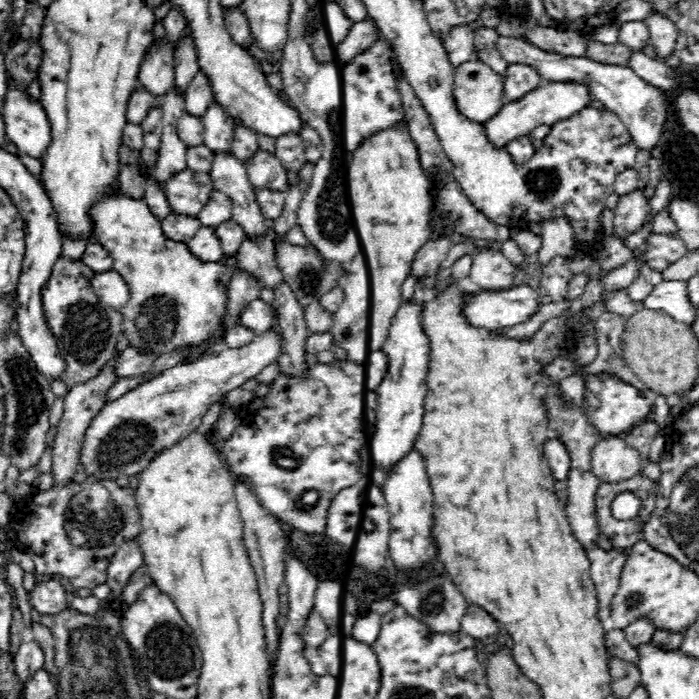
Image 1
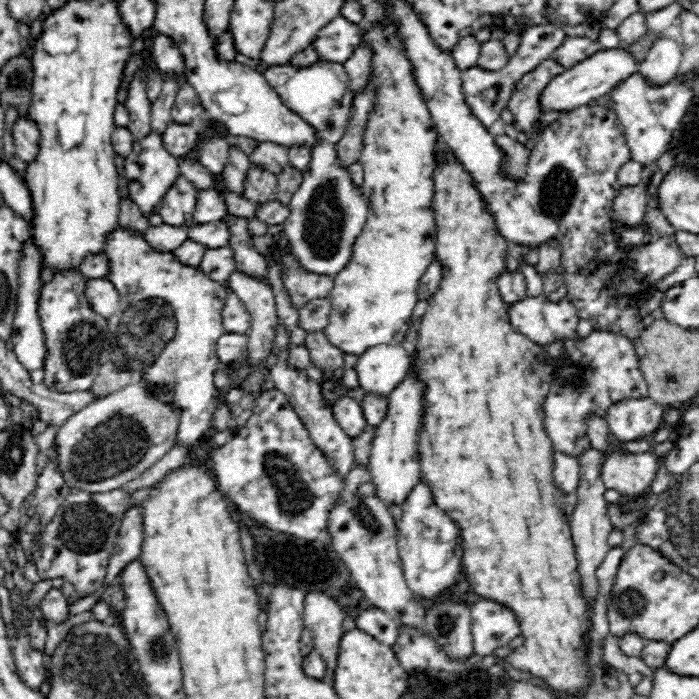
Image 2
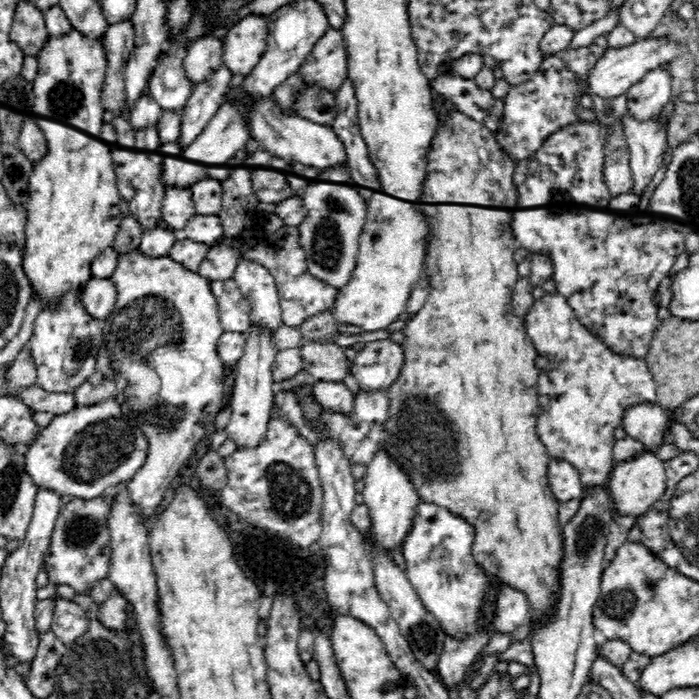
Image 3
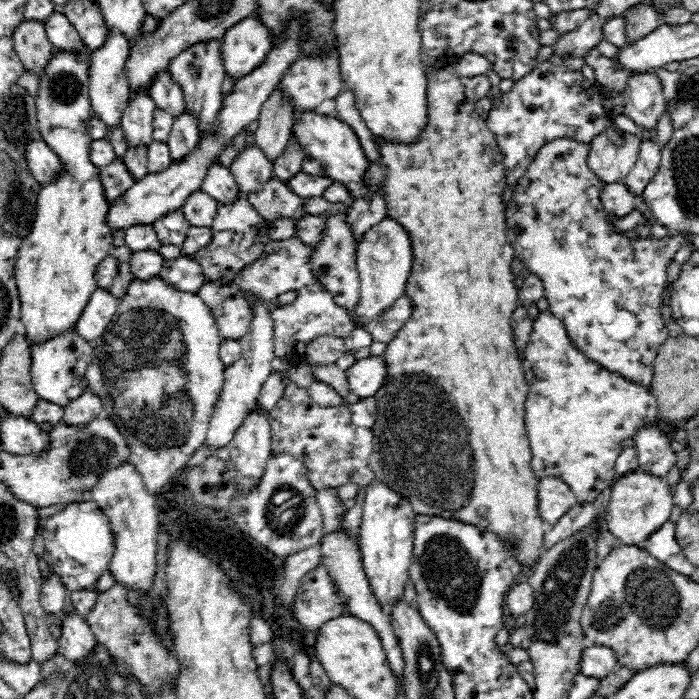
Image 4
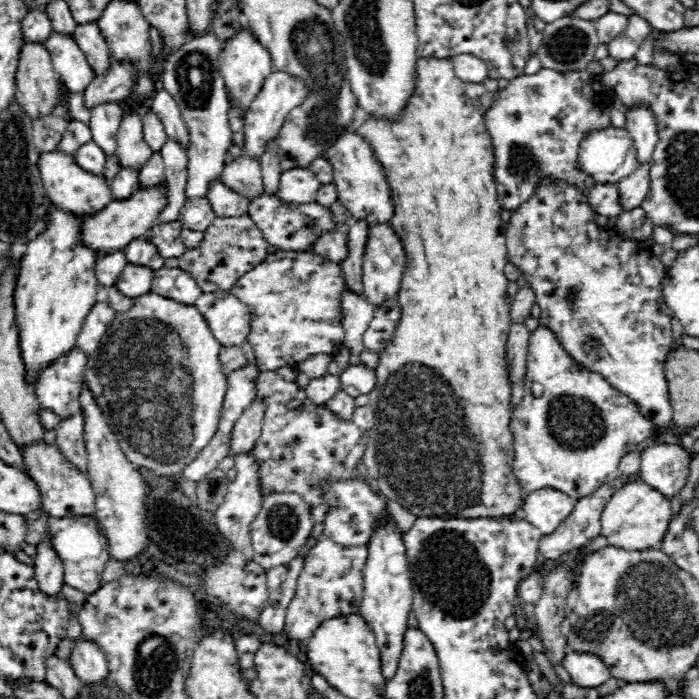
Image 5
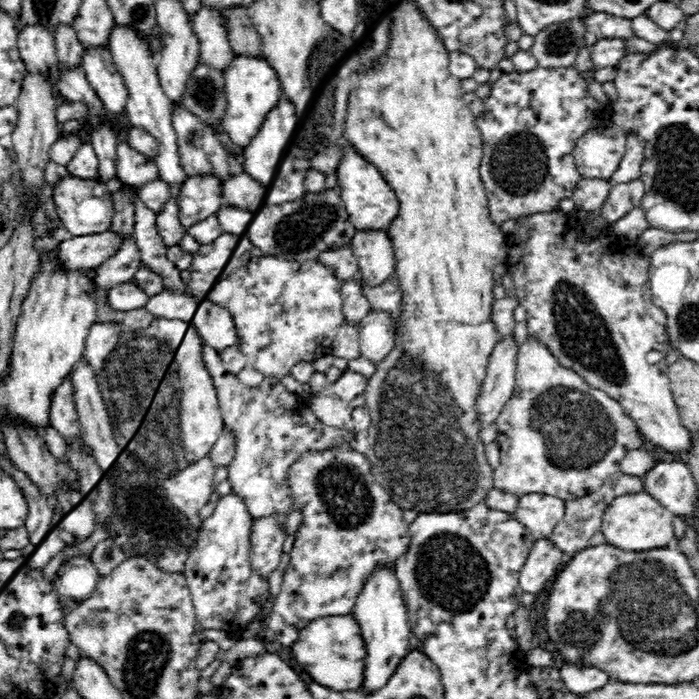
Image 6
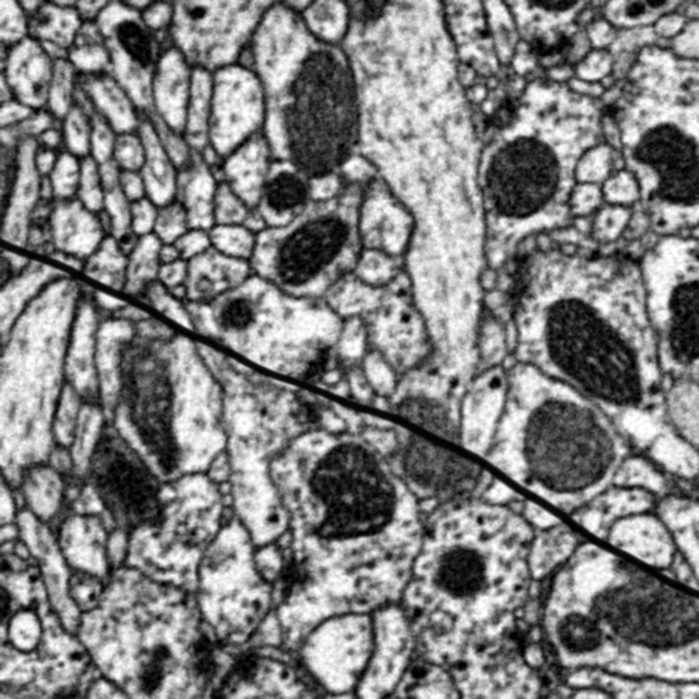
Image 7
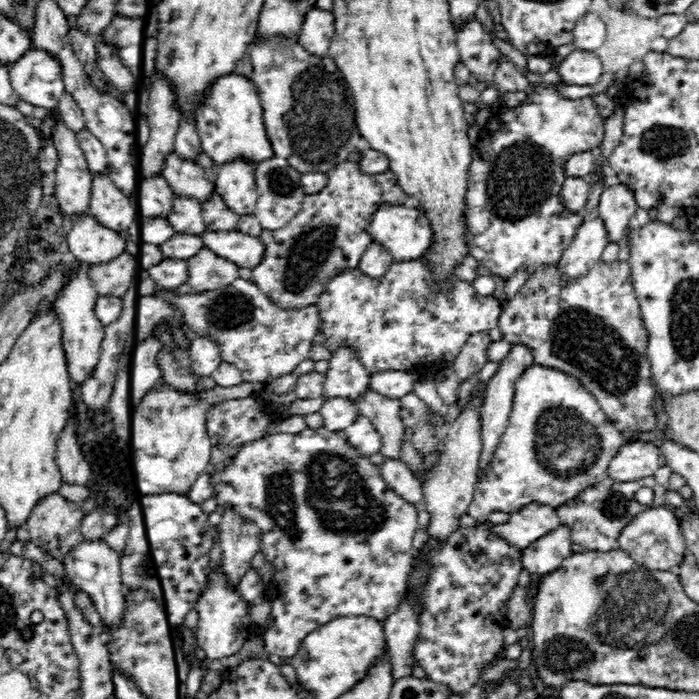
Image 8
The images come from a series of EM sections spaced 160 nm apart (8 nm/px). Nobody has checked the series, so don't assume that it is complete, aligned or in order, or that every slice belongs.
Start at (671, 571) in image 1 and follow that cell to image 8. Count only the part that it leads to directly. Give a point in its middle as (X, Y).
(645, 630)

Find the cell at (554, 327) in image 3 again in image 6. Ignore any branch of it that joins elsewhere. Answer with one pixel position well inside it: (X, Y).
(559, 438)

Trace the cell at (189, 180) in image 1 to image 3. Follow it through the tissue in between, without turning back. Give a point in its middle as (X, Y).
(178, 209)

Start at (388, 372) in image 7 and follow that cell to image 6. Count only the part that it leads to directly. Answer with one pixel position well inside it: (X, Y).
(377, 334)

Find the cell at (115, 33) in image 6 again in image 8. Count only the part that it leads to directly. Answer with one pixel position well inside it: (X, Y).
(154, 198)

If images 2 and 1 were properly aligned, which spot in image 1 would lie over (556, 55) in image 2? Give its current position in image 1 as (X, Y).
(552, 55)

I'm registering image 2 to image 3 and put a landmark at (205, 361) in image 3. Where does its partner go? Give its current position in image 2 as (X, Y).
(204, 365)

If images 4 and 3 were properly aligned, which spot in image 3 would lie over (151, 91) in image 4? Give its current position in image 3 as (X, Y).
(149, 100)

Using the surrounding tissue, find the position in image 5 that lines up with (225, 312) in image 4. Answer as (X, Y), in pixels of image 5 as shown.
(225, 312)

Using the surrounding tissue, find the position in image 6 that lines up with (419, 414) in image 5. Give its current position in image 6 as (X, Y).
(413, 410)

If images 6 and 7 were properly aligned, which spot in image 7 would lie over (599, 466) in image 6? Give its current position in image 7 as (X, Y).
(596, 477)

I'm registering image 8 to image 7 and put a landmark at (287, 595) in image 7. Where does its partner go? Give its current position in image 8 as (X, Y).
(276, 600)

